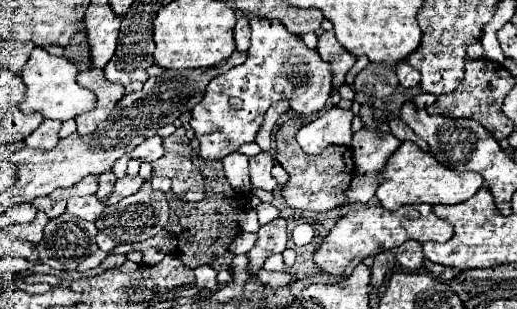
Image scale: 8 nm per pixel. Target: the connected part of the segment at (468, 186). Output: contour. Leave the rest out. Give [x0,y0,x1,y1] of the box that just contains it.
[375,141,483,211]

